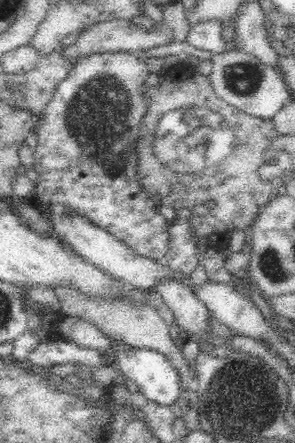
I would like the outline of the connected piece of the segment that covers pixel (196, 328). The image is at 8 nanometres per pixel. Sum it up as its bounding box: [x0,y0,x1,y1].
[154,277,212,343]

